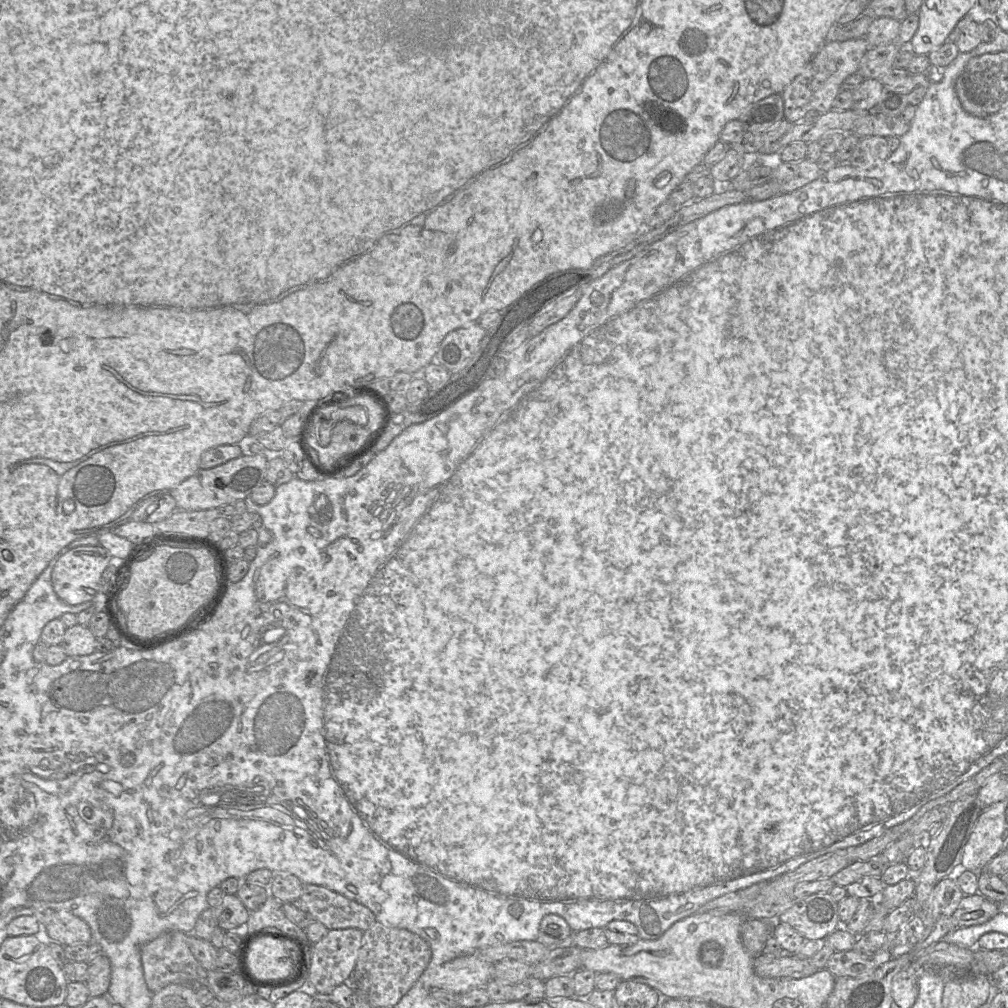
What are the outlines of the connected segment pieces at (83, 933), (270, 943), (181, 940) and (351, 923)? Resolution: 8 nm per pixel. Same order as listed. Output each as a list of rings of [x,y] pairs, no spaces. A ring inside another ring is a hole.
[[[65,910],[54,911],[51,921],[45,926],[52,941],[63,946],[92,942],[91,929],[83,919]]]
[[[258,935],[249,942],[245,959],[249,973],[258,980],[282,978],[291,969],[282,944],[264,935]]]
[[[166,931],[145,943],[141,947],[141,963],[147,987],[152,993],[171,984],[183,985],[196,991],[207,983],[208,972],[193,956],[188,945],[188,934],[181,931]]]
[[[304,885],[297,903],[328,930],[357,928],[364,932],[376,922],[368,907],[324,886]]]

